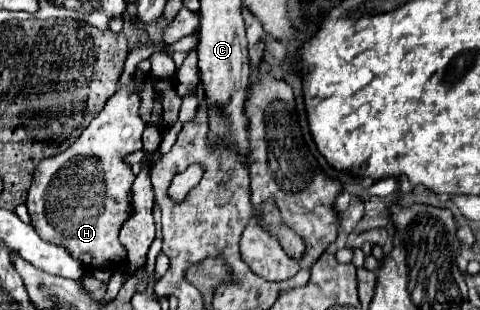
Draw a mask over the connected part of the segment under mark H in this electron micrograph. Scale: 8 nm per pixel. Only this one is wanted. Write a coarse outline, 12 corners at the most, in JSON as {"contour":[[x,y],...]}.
{"contour":[[130,84],[42,160],[26,202],[86,270],[126,260],[126,156],[142,148]]}

